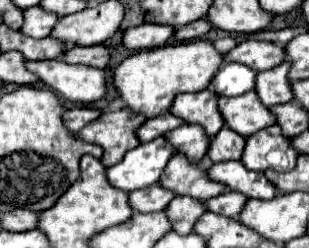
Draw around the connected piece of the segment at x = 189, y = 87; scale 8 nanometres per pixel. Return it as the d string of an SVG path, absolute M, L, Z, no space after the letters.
M210 40L166 44L128 56L114 70L114 86L118 88L120 98L126 102L126 108L142 112L146 118L154 118L170 110L178 92L200 92L208 88L222 62L224 54L220 54Z

